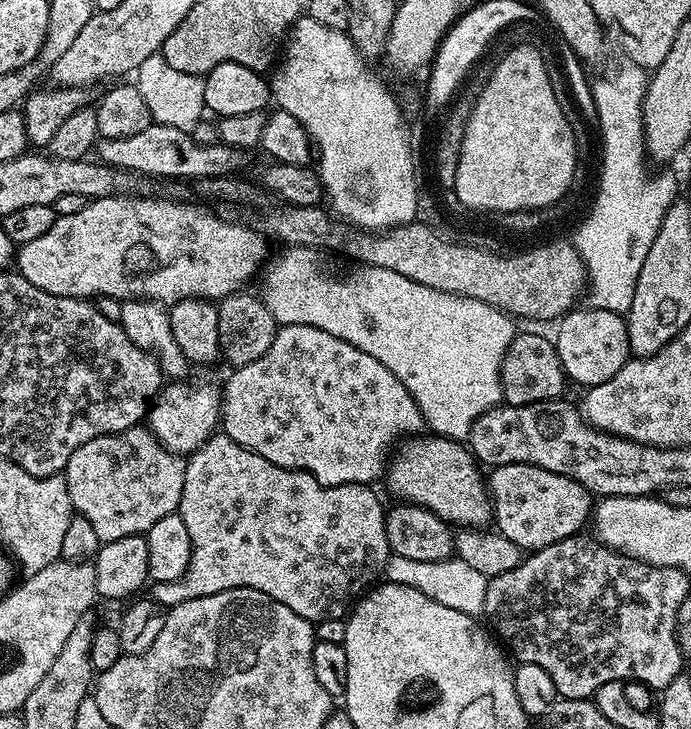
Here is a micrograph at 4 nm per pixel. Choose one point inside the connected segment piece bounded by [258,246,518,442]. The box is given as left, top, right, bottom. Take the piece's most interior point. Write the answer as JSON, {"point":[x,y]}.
{"point":[447,349]}

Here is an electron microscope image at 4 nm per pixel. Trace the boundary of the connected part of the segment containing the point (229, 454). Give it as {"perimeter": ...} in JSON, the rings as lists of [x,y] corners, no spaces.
{"perimeter":[[[214,434],[186,460],[186,478],[182,486],[178,515],[182,518],[182,522],[186,522],[186,530],[190,533],[190,546],[192,547],[190,566],[186,570],[186,574],[182,574],[182,578],[178,578],[174,582],[153,583],[151,585],[152,592],[150,592],[151,599],[165,609],[170,609],[182,602],[190,602],[190,598],[206,598],[206,594],[218,594],[222,590],[249,588],[258,590],[262,594],[270,594],[270,598],[274,598],[274,602],[282,602],[282,606],[290,606],[290,610],[294,610],[294,614],[313,622],[347,617],[361,593],[381,579],[390,555],[386,542],[386,526],[384,525],[386,508],[385,505],[380,505],[379,498],[372,491],[373,489],[367,484],[343,484],[328,488],[322,482],[318,482],[318,478],[314,478],[309,472],[274,466],[274,462],[266,462],[266,458],[262,458],[262,454],[251,452],[250,449],[235,444],[229,436]]]}

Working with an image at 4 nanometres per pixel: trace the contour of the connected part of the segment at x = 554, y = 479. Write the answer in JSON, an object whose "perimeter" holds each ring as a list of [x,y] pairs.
{"perimeter":[[[507,464],[492,468],[487,473],[486,483],[492,498],[492,515],[495,531],[501,532],[510,542],[514,542],[528,552],[554,546],[566,538],[585,531],[584,523],[589,523],[594,512],[594,497],[581,484],[542,470],[542,466],[529,464]]]}

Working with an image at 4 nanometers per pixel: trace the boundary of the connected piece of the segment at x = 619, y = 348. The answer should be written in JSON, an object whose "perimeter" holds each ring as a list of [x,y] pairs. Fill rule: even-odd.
{"perimeter":[[[576,306],[560,317],[555,328],[556,353],[564,367],[564,375],[571,383],[573,380],[576,384],[591,386],[606,382],[614,378],[630,358],[632,347],[628,341],[628,321],[619,312]]]}

